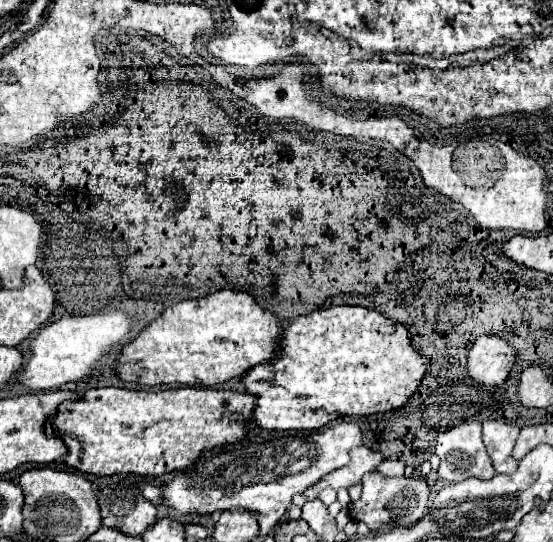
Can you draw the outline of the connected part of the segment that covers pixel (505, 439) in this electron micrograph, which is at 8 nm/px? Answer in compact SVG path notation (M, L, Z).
M486 420L482 426L484 426L484 446L492 458L496 472L512 474L518 466L518 462L512 458L512 448L518 438L520 426L496 420Z

